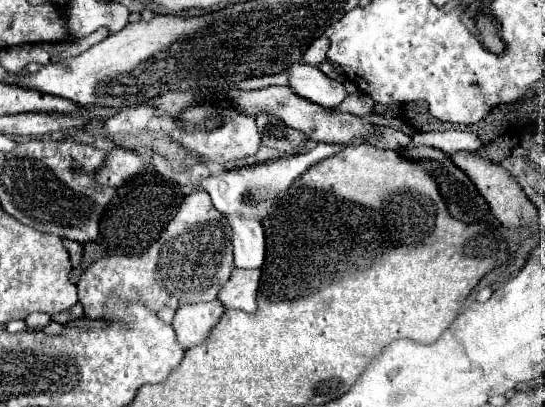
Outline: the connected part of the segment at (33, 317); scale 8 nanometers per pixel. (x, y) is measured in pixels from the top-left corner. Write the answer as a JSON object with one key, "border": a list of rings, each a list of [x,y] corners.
{"border":[[[34,312],[34,314],[30,314],[30,316],[26,318],[28,330],[38,330],[38,328],[46,326],[48,322],[50,322],[50,316],[48,316],[48,314],[40,314],[40,312]]]}

